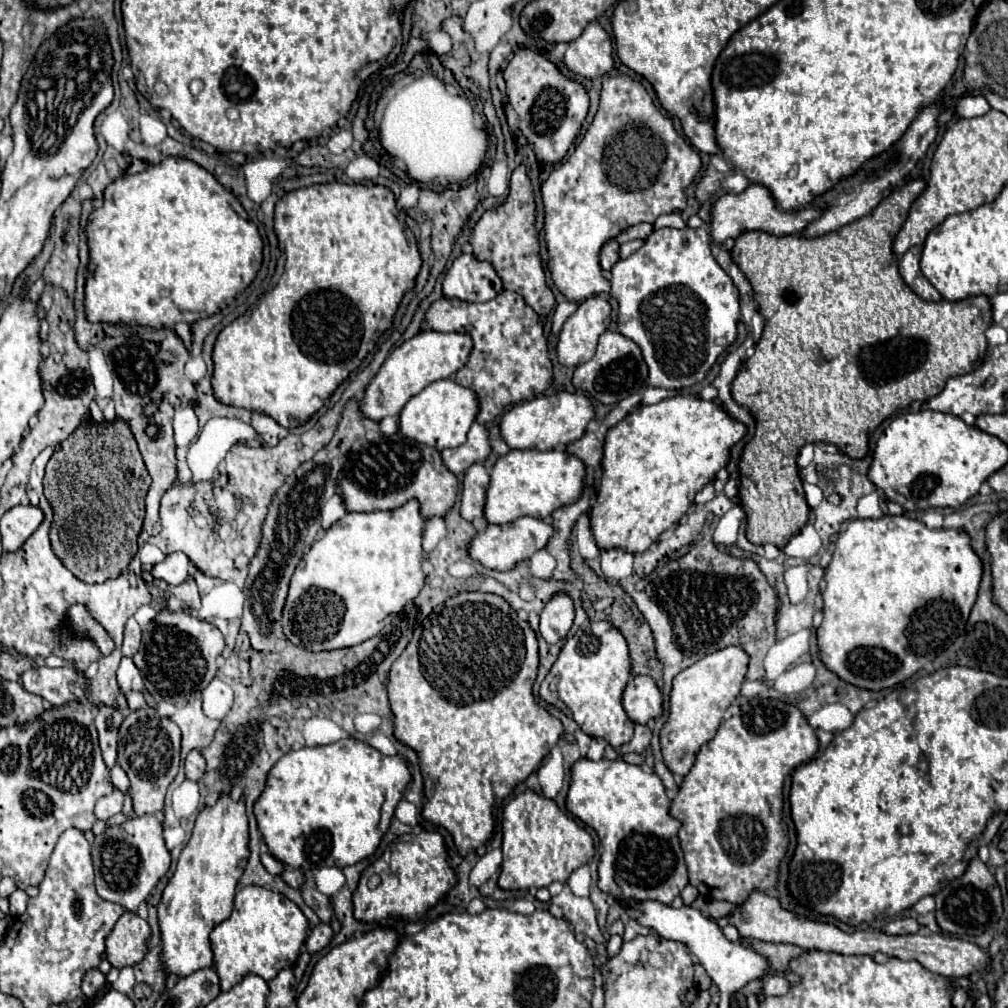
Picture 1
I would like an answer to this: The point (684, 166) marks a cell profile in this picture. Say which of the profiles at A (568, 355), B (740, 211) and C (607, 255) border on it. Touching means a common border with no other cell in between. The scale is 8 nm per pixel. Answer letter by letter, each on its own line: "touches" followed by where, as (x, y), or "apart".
A: touches (588, 297)
B: apart
C: touches (600, 251)

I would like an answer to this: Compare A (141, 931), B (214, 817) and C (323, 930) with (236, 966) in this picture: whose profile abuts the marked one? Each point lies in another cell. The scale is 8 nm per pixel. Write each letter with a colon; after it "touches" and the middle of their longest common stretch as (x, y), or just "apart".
A: apart
B: touches (217, 924)
C: touches (305, 938)

